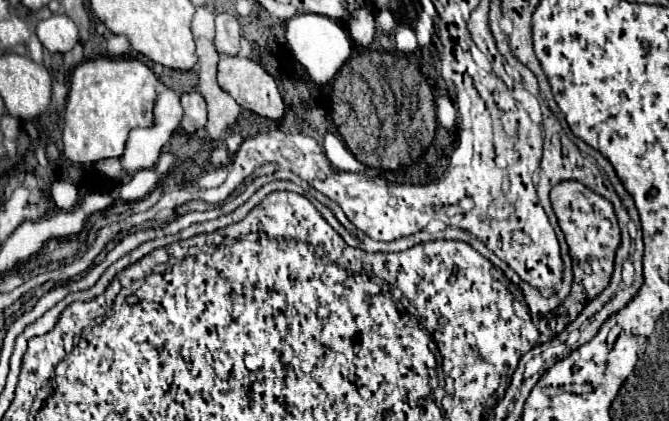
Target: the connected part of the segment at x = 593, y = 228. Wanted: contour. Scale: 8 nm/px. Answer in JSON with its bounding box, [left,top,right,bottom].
[551,182,621,308]

